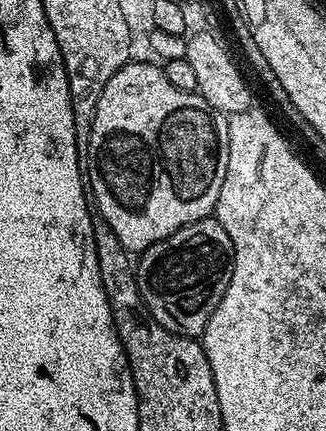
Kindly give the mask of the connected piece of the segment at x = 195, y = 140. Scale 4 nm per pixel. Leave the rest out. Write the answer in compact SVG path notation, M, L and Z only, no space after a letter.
M128 61L121 70L113 73L113 77L109 77L109 85L105 85L105 89L99 98L99 103L95 107L89 144L91 160L88 163L86 160L85 175L89 180L89 191L93 196L94 206L97 211L97 206L99 206L99 211L103 214L100 215L102 222L108 223L113 229L113 233L117 233L117 237L125 250L129 253L142 253L157 241L177 233L185 225L208 218L214 212L221 193L221 181L225 181L225 169L229 165L229 125L227 121L228 116L217 109L213 109L213 105L209 101L205 101L196 92L182 91L173 85L169 85L169 77L165 77L162 66L154 63L133 63Z

